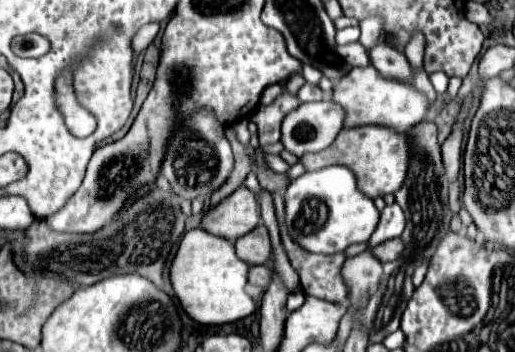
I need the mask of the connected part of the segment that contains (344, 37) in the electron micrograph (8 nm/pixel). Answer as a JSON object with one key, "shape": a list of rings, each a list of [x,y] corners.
{"shape":[[[354,26],[354,28],[344,28],[344,30],[338,30],[336,34],[336,40],[338,44],[348,44],[348,42],[358,42],[360,38],[360,28]]]}

